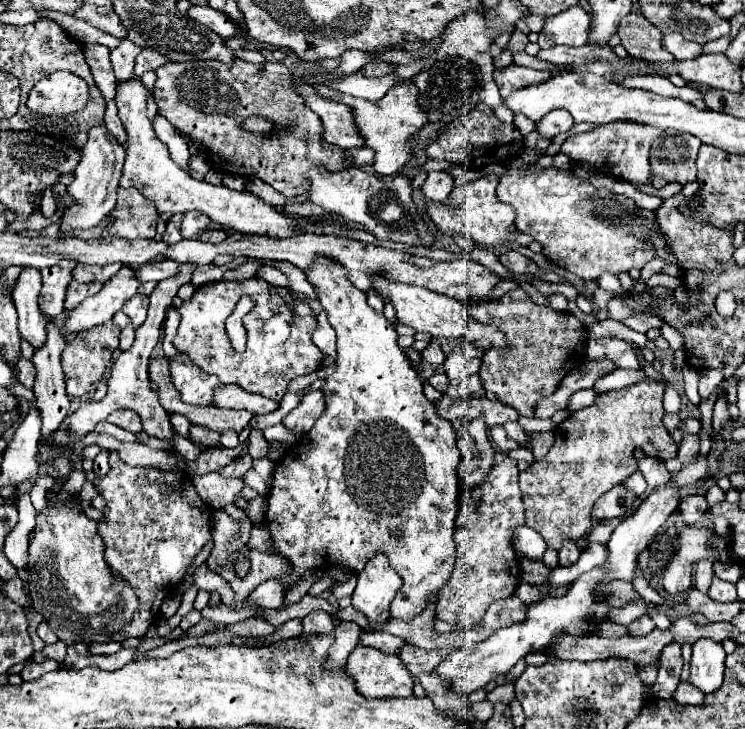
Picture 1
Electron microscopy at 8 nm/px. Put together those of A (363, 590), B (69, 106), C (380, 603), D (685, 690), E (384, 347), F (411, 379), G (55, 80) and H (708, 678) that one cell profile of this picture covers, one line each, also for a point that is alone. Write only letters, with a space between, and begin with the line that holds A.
A C
B G
D
E F
H

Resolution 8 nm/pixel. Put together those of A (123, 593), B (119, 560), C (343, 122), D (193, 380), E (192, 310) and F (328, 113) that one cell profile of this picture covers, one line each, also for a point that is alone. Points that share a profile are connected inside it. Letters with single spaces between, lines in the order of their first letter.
A
B
C F
D
E

